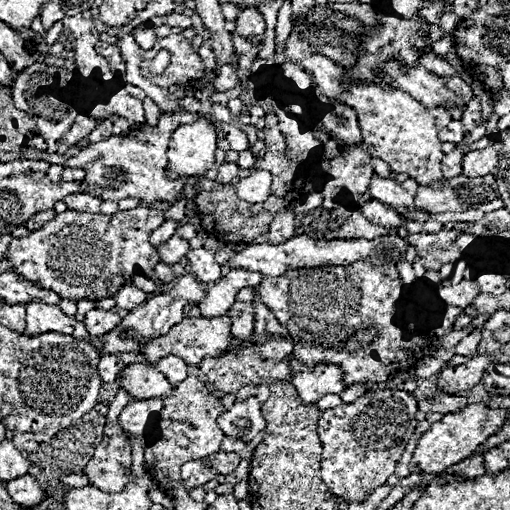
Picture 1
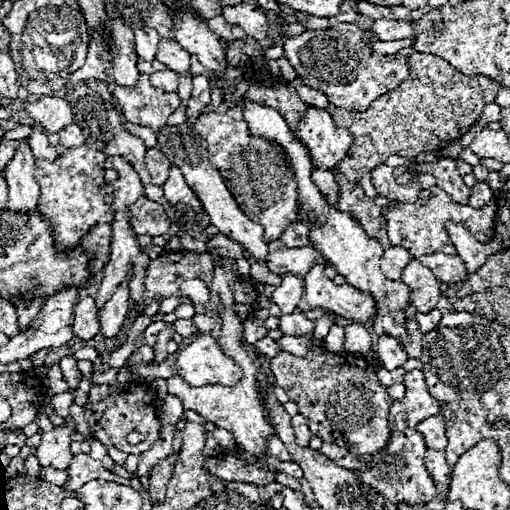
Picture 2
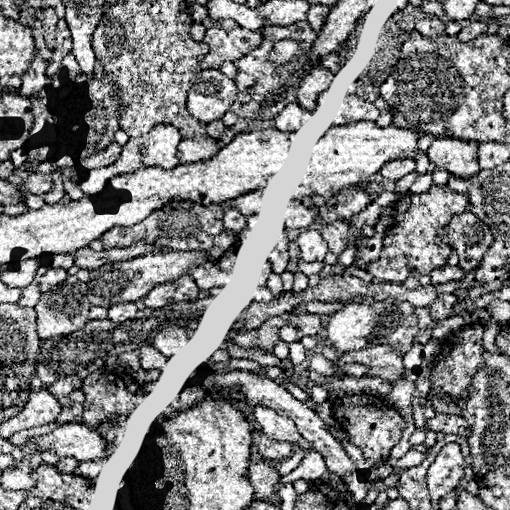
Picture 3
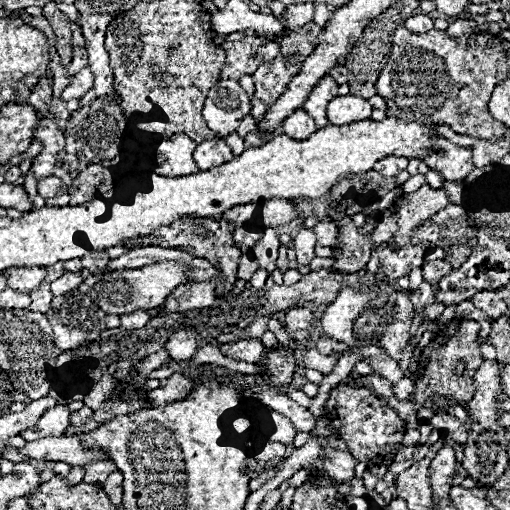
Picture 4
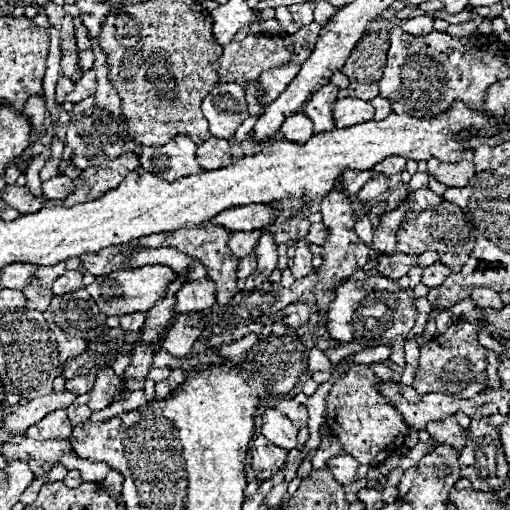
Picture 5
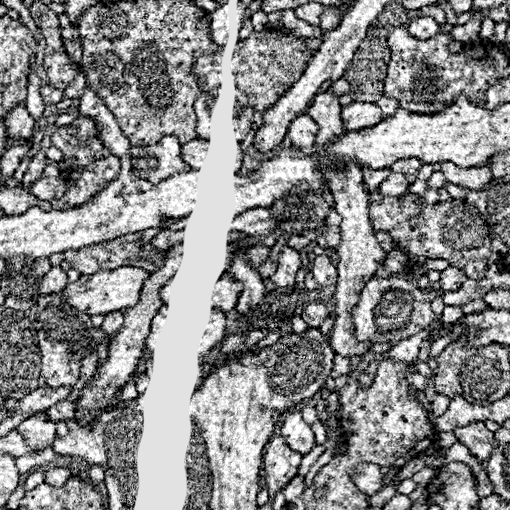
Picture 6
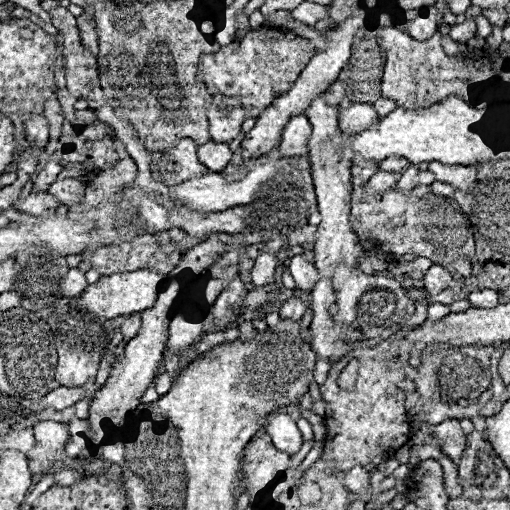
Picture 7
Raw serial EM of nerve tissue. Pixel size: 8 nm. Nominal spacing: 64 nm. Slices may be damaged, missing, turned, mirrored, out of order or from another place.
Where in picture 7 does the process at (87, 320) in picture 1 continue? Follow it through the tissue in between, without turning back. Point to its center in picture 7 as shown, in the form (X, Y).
(395, 164)

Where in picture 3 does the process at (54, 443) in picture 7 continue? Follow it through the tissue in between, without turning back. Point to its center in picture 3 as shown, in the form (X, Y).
(43, 409)

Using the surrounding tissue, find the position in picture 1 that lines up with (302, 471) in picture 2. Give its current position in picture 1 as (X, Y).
(47, 180)

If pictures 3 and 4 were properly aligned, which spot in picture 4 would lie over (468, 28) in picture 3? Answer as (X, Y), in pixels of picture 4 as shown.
(457, 22)

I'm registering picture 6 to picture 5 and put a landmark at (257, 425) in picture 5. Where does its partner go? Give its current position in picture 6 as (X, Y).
(274, 427)

